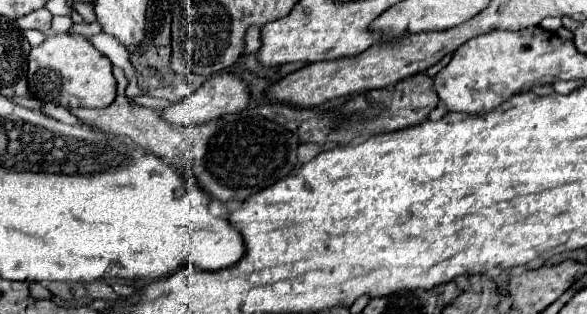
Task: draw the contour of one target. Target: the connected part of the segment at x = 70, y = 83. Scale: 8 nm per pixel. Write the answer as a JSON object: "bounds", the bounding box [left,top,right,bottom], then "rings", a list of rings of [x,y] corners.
{"bounds":[29,34,115,108],"rings":[[[59,34],[47,36],[43,44],[35,46],[29,56],[29,88],[43,104],[59,104],[65,108],[105,108],[115,100],[115,78],[111,74],[111,60],[101,54],[85,36]]]}

